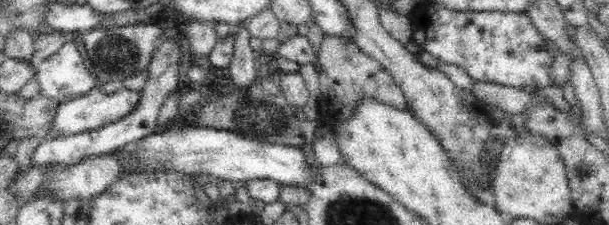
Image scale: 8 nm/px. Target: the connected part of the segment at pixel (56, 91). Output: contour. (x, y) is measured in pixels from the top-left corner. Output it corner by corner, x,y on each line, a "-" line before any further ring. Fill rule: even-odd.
75,41
66,42
55,54
37,63
35,79
41,94
60,103
88,93
99,83
85,67

